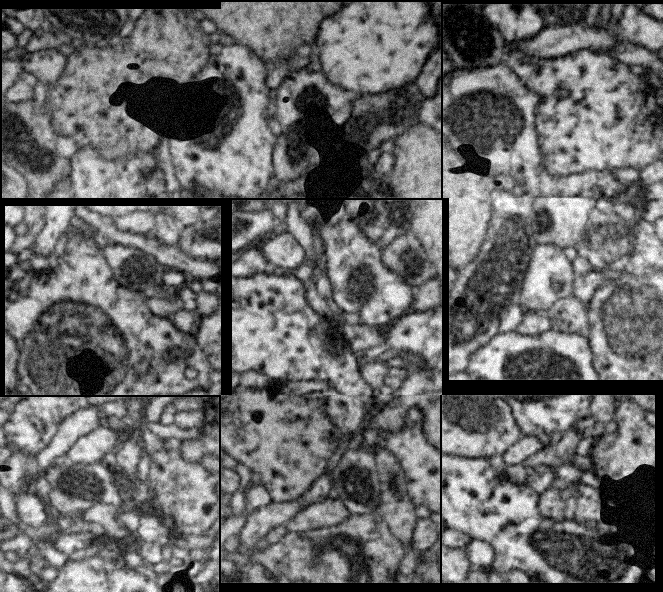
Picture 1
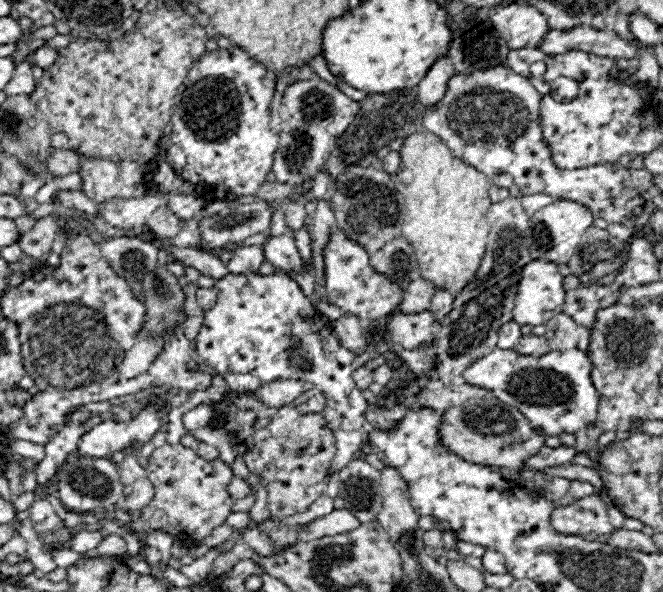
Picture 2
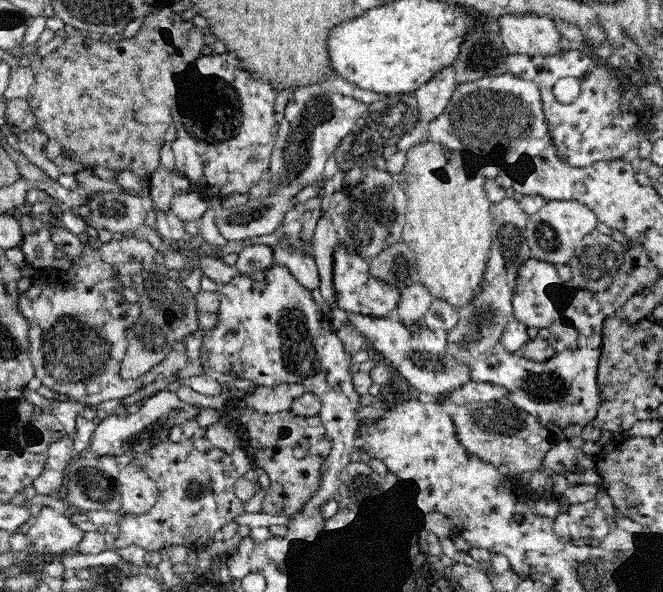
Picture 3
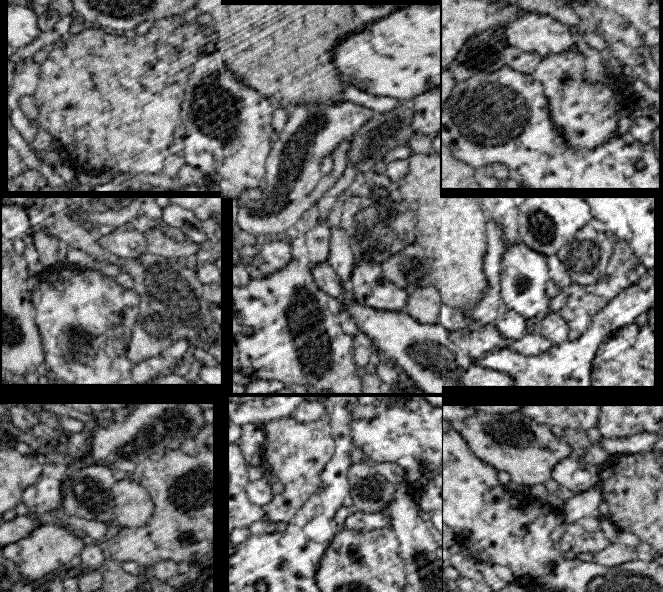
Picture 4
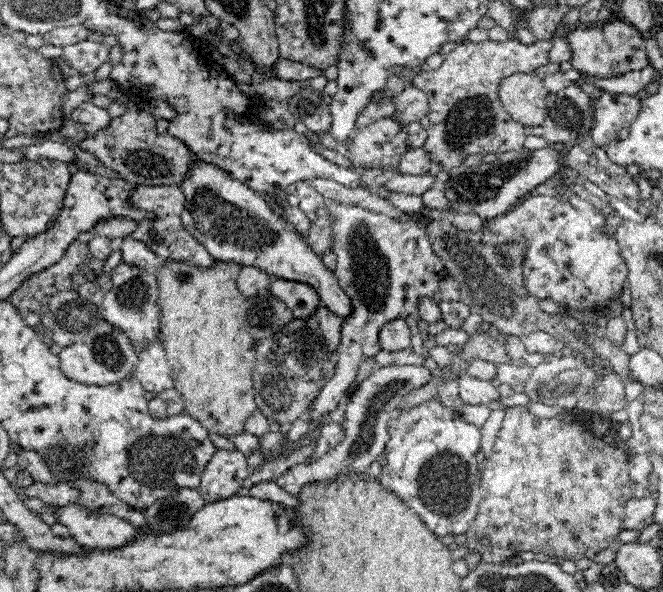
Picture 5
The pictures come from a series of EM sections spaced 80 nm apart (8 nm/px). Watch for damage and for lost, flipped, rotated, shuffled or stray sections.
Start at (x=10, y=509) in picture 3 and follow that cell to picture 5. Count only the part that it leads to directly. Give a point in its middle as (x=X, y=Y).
(x=629, y=83)

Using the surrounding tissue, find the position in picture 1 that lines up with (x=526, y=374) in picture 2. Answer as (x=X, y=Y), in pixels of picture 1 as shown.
(x=532, y=359)

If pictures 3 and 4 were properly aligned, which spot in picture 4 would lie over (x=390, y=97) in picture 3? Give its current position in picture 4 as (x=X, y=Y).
(x=388, y=102)

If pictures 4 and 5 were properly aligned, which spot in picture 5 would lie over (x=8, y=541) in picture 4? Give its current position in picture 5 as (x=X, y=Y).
(x=653, y=69)

